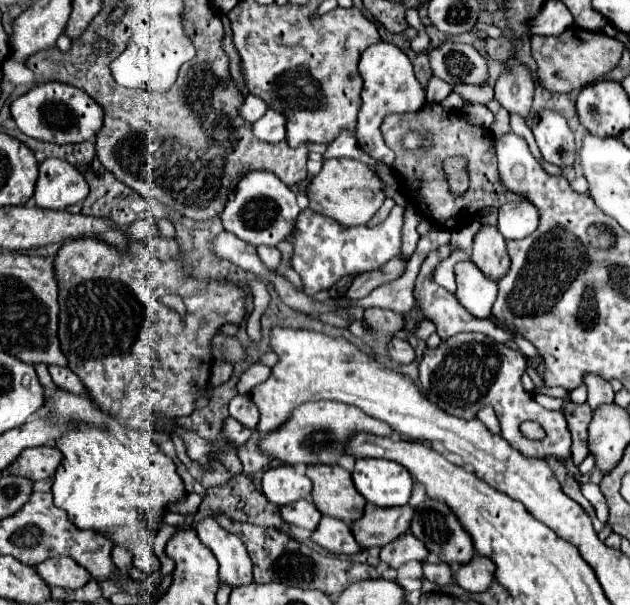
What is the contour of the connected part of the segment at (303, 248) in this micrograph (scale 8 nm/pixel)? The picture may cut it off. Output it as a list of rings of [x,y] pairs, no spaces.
[[[396,204],[388,218],[374,228],[370,226],[346,228],[334,218],[328,218],[306,208],[298,216],[298,222],[294,226],[294,256],[292,256],[292,266],[304,282],[304,292],[308,296],[314,296],[322,290],[330,290],[344,276],[356,276],[384,266],[384,262],[388,262],[388,258],[396,256],[396,252],[400,250],[402,216],[404,208]]]

